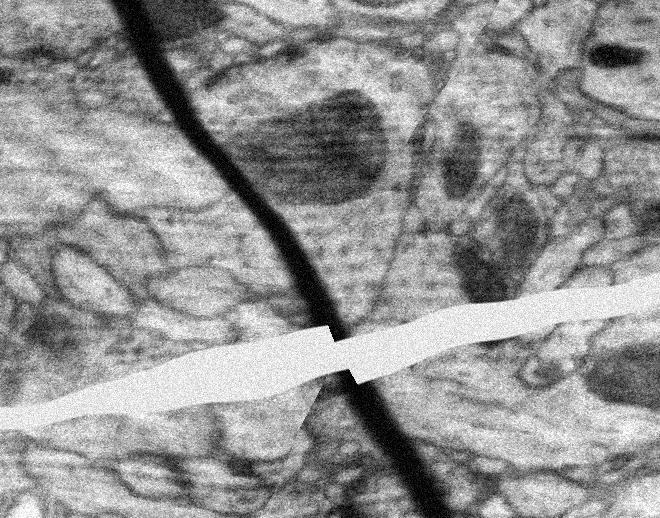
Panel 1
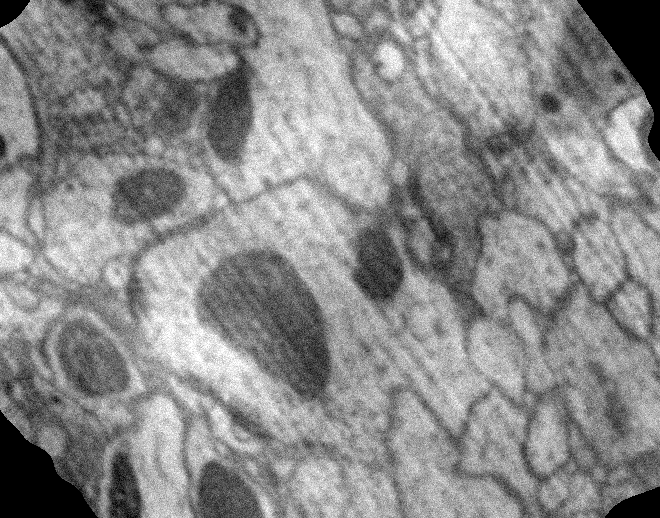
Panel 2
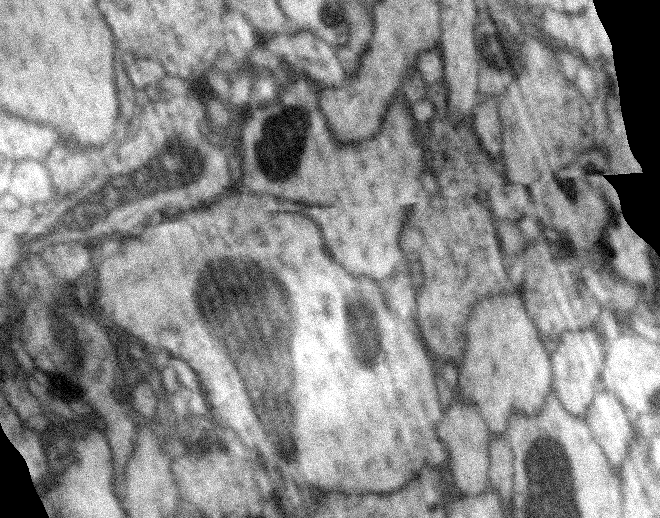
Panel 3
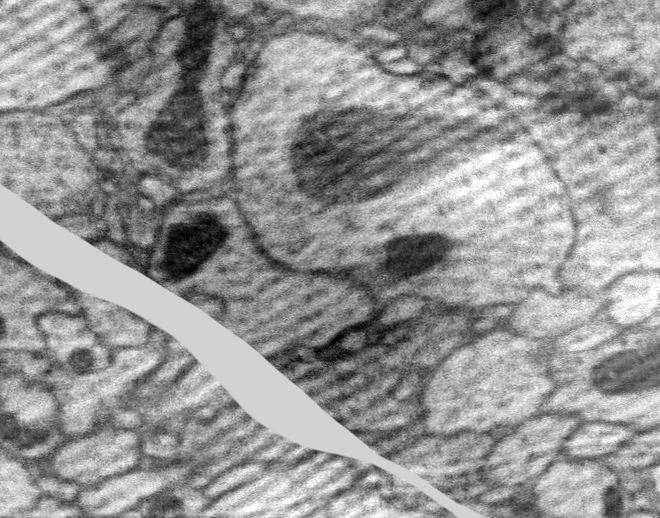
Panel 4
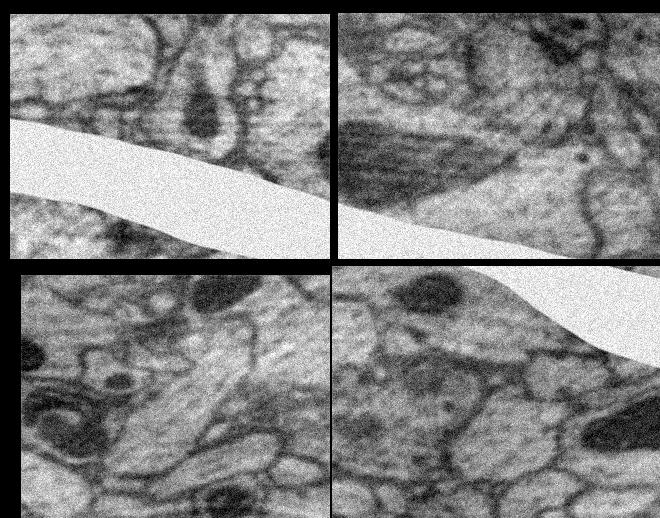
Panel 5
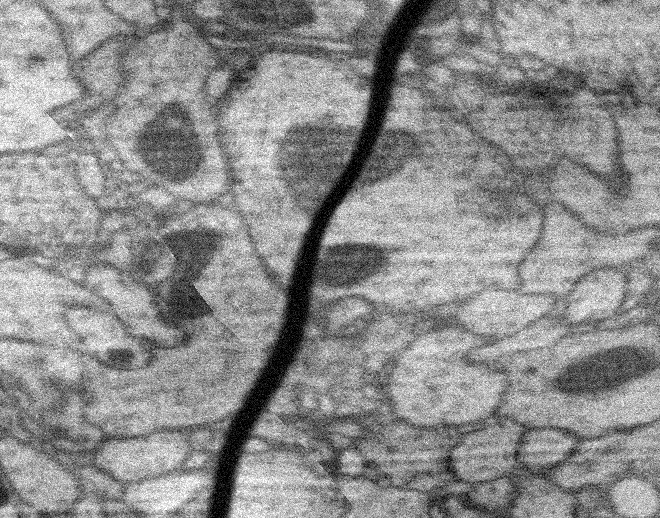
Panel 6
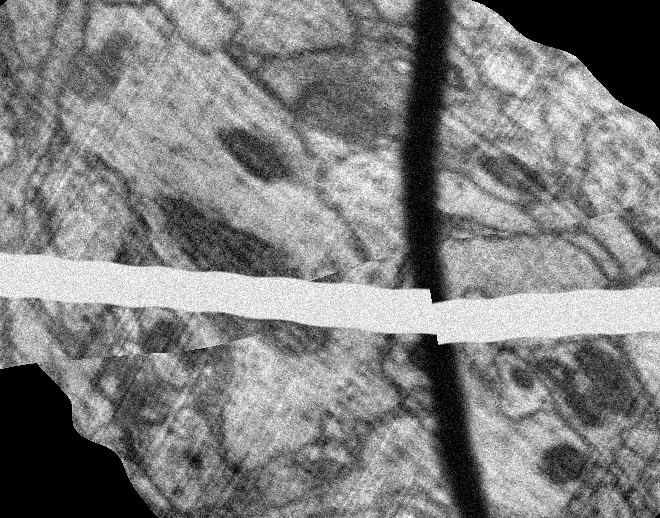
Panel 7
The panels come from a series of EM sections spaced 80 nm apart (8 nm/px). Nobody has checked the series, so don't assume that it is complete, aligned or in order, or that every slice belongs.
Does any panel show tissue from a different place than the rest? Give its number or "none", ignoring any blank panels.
none

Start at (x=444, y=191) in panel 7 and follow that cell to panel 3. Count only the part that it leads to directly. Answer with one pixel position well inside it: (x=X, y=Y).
(x=458, y=17)

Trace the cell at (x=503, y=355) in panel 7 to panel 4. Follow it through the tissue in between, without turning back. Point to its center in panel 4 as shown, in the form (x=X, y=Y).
(x=66, y=335)

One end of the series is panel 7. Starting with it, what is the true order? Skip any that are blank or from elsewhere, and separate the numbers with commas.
7, 5, 3, 4, 6, 2, 1

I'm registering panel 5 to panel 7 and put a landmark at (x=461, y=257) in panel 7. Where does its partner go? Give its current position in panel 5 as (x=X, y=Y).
(x=225, y=385)

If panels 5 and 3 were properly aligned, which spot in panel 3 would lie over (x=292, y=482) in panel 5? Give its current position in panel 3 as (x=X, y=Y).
(x=500, y=134)

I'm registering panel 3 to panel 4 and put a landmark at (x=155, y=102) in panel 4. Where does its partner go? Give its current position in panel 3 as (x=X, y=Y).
(x=142, y=143)

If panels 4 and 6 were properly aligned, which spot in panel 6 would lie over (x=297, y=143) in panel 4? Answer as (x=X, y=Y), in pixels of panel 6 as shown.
(x=291, y=153)

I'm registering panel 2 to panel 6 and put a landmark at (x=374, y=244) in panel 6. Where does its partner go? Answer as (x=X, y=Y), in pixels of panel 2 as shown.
(x=378, y=313)

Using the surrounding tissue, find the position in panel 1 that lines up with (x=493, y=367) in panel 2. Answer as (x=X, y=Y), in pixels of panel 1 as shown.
(x=173, y=280)

